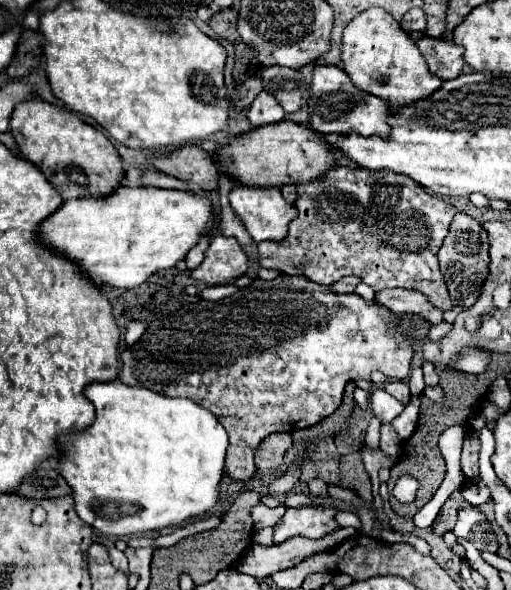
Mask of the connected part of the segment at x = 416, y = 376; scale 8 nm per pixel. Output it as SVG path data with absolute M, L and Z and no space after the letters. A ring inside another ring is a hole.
M417 367L411 371L409 388L411 395L420 395L426 387L421 367Z

